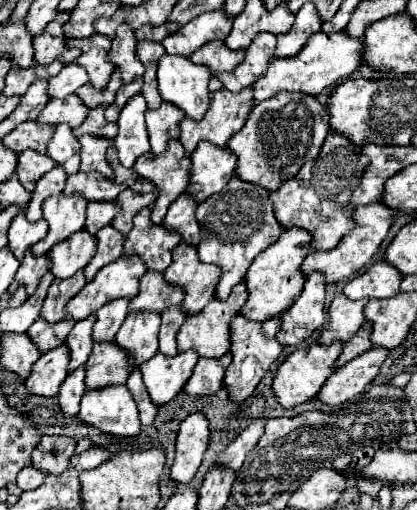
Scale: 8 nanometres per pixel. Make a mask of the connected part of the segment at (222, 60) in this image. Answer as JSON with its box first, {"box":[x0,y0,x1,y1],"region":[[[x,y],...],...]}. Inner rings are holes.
{"box":[190,41,246,73],"region":[[[212,41],[212,43],[204,43],[200,51],[194,51],[190,59],[194,63],[208,65],[212,73],[220,73],[220,71],[232,71],[236,65],[240,65],[244,55],[246,55],[246,49],[232,51],[226,47],[224,41]]]}

